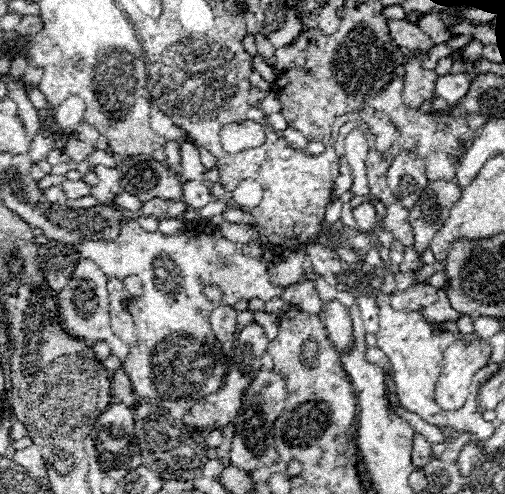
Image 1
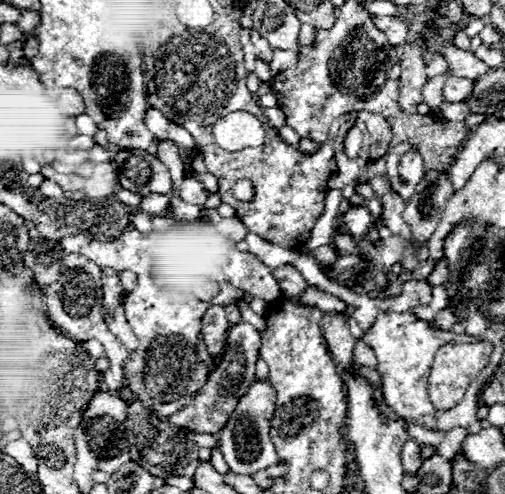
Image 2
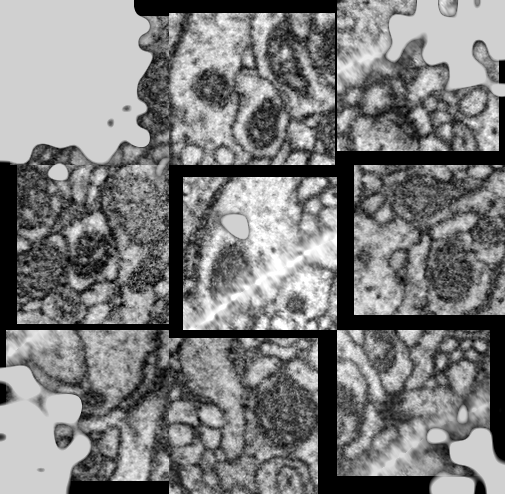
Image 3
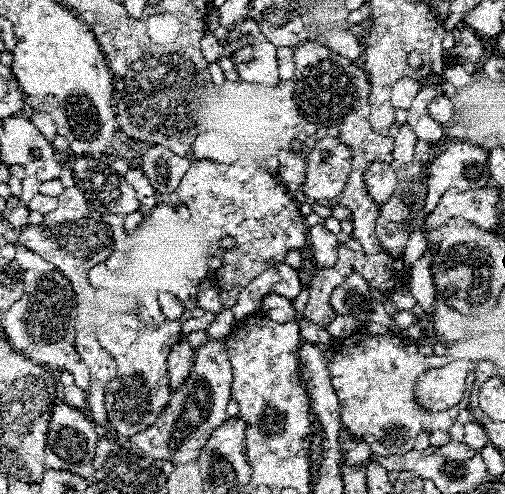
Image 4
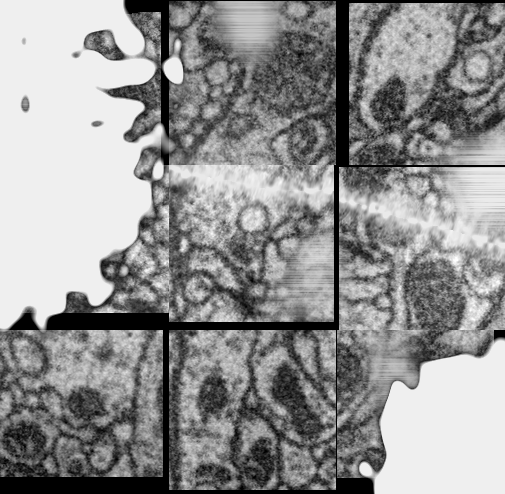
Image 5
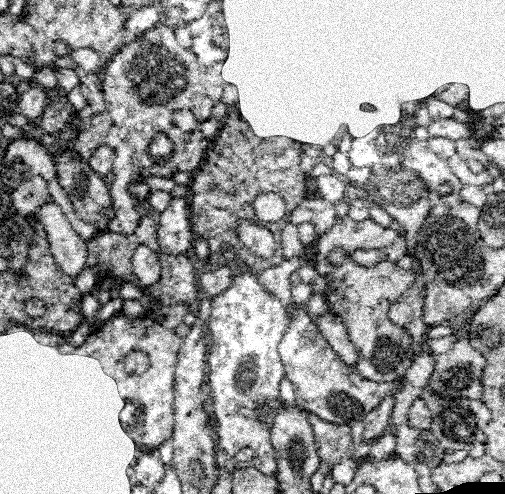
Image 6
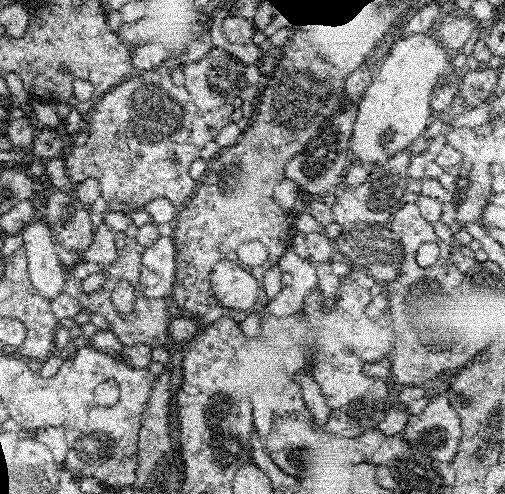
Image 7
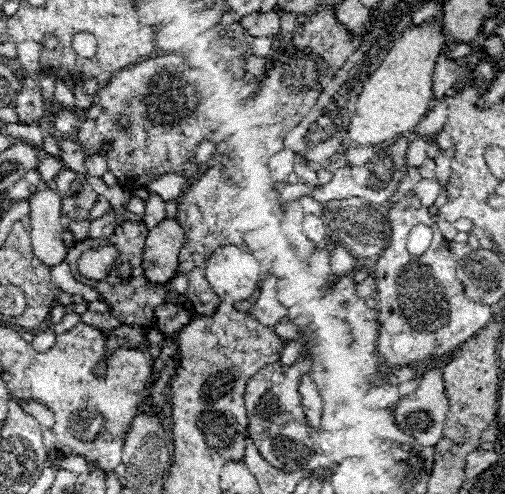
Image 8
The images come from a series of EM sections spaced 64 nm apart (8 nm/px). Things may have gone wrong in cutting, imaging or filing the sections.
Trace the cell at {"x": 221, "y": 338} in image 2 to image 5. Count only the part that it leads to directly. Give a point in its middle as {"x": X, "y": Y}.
{"x": 305, "y": 348}

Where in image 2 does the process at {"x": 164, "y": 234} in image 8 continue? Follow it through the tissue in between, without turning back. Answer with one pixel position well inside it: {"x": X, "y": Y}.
{"x": 357, "y": 222}

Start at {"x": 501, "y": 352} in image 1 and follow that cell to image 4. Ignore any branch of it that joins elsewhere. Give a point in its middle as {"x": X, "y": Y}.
{"x": 374, "y": 375}

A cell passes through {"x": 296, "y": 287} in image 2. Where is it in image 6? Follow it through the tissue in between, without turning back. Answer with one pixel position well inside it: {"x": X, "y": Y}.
{"x": 212, "y": 283}

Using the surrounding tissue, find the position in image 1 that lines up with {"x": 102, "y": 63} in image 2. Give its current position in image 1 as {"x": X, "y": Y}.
{"x": 106, "y": 69}

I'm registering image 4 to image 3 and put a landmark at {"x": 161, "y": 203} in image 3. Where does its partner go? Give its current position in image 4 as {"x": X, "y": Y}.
{"x": 2, "y": 400}

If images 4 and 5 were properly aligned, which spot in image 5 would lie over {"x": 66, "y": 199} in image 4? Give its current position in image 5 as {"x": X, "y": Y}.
{"x": 399, "y": 179}

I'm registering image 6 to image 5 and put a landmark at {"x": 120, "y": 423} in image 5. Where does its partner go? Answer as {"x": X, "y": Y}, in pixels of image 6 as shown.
{"x": 163, "y": 431}

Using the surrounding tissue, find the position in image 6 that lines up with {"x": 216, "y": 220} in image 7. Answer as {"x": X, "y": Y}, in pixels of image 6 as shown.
{"x": 229, "y": 177}

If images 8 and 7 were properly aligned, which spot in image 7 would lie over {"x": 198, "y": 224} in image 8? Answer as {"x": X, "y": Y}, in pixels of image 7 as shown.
{"x": 192, "y": 241}

